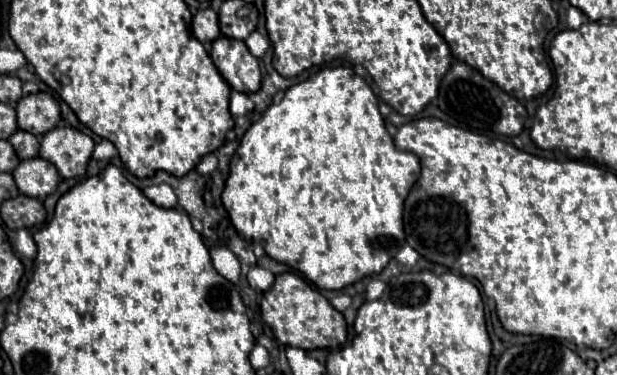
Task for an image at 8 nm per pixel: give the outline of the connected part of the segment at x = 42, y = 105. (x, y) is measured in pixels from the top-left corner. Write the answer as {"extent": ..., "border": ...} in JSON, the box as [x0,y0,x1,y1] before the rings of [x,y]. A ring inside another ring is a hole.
{"extent":[17,93,61,135],"border":[[[37,93],[37,95],[25,95],[17,105],[17,125],[19,129],[43,135],[57,127],[61,121],[59,103],[49,93]]]}

